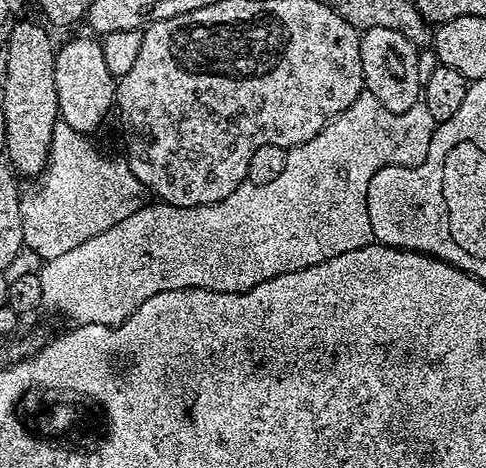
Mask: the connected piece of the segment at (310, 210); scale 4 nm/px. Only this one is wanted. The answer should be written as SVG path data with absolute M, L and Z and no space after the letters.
M368 91L362 92L360 97L355 99L349 107L344 109L338 117L333 118L328 125L325 125L307 143L297 145L288 150L283 163L283 171L279 171L276 179L271 179L271 183L262 185L251 185L243 183L227 199L223 199L214 205L200 205L199 207L175 207L164 203L146 203L141 209L135 211L122 222L116 222L113 227L108 227L105 231L100 231L93 238L88 238L86 242L80 243L71 251L63 252L58 258L51 258L42 264L39 272L41 275L41 303L47 310L58 313L61 317L66 317L73 325L118 325L120 321L126 321L130 315L151 295L159 295L159 291L175 291L176 289L210 289L216 293L245 293L251 287L263 283L267 279L275 279L275 275L290 273L303 267L315 267L335 255L343 255L343 251L355 251L359 247L370 244L373 232L371 231L371 221L367 215L367 207L363 204L363 190L365 184L371 179L371 175L376 169L382 169L388 165L400 165L402 167L412 167L418 165L427 155L427 147L433 138L435 122L431 111L423 103L412 105L407 111L402 113L392 113L387 111L379 102L371 96Z

